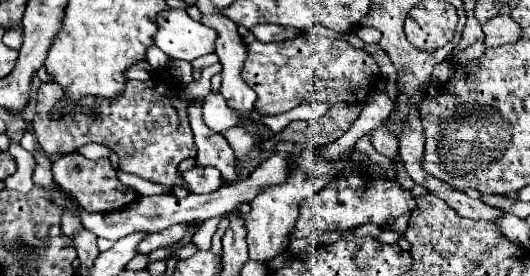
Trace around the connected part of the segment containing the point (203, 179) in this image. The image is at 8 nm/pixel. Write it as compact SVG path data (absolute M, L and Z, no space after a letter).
M194 166L190 170L186 170L184 174L184 180L188 182L190 190L196 192L196 194L202 194L202 192L214 192L220 188L220 174L218 170L210 168L210 166Z

